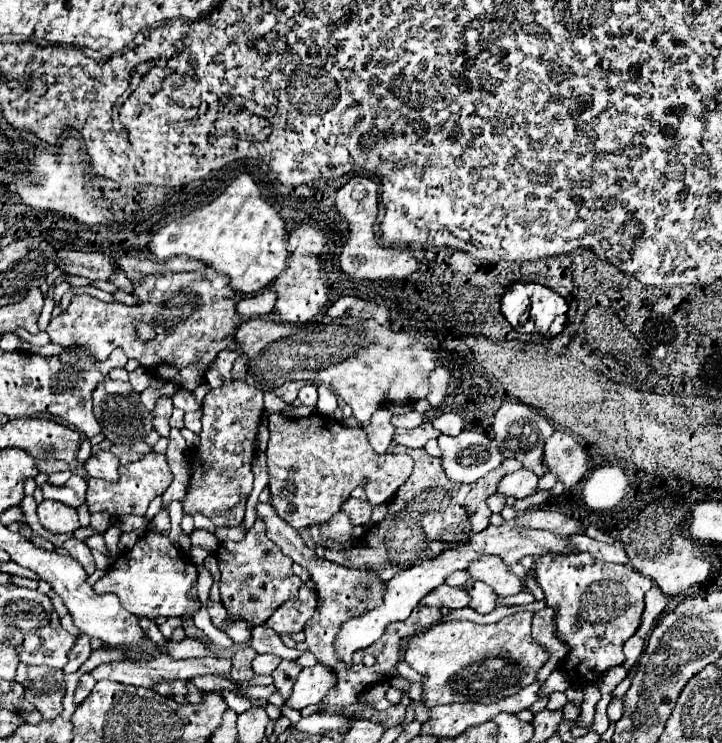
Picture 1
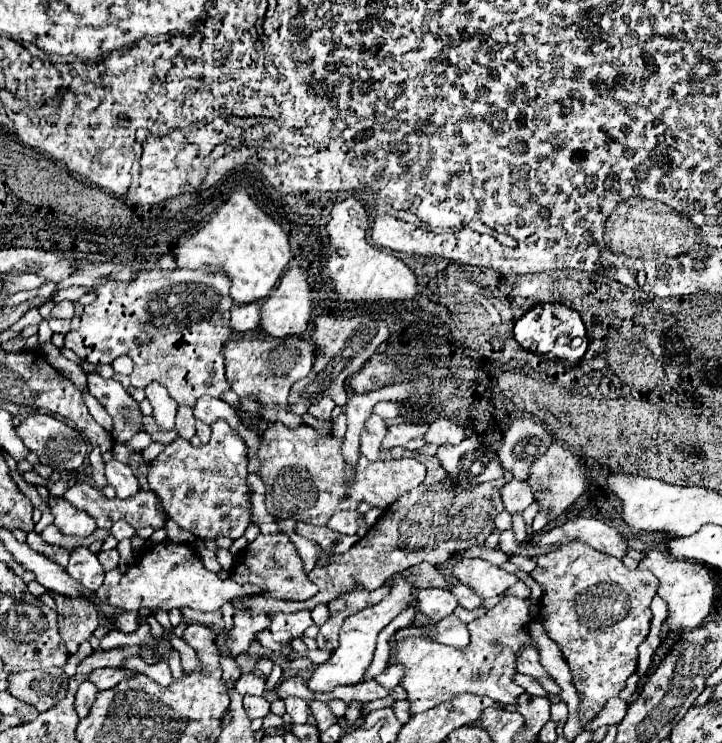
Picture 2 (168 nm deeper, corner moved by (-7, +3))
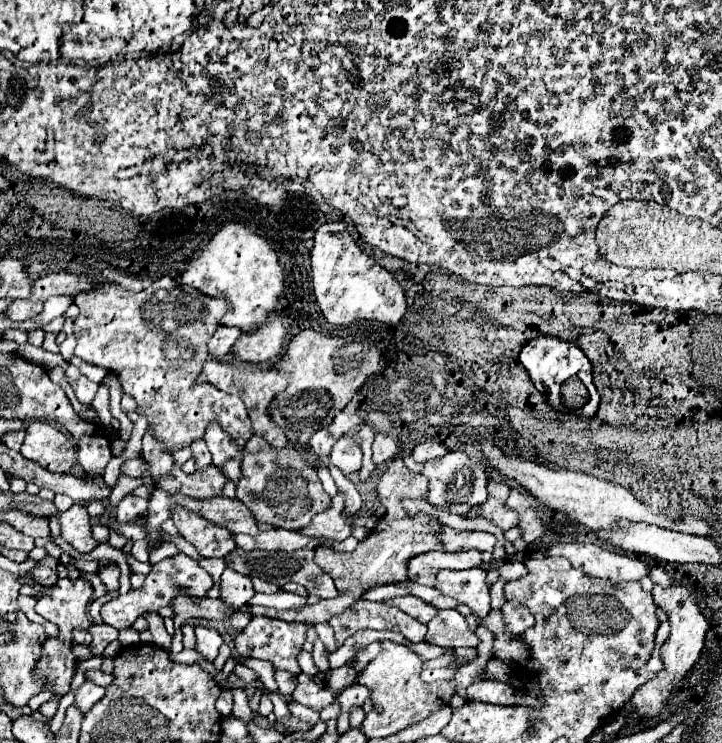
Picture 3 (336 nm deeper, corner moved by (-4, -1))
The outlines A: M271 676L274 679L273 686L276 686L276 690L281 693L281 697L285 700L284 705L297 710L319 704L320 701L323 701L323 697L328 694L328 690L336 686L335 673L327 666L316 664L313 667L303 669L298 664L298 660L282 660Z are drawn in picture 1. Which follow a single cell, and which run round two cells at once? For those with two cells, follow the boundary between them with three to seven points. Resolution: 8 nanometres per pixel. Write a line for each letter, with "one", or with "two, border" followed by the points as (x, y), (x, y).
A: two, border (302, 668), (297, 674), (289, 695), (285, 700)

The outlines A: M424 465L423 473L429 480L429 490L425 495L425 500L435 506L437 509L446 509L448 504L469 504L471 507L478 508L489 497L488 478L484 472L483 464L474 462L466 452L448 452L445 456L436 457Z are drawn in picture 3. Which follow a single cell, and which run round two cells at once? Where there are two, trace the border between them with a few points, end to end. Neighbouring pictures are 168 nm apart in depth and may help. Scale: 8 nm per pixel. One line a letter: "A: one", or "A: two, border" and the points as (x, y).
A: one

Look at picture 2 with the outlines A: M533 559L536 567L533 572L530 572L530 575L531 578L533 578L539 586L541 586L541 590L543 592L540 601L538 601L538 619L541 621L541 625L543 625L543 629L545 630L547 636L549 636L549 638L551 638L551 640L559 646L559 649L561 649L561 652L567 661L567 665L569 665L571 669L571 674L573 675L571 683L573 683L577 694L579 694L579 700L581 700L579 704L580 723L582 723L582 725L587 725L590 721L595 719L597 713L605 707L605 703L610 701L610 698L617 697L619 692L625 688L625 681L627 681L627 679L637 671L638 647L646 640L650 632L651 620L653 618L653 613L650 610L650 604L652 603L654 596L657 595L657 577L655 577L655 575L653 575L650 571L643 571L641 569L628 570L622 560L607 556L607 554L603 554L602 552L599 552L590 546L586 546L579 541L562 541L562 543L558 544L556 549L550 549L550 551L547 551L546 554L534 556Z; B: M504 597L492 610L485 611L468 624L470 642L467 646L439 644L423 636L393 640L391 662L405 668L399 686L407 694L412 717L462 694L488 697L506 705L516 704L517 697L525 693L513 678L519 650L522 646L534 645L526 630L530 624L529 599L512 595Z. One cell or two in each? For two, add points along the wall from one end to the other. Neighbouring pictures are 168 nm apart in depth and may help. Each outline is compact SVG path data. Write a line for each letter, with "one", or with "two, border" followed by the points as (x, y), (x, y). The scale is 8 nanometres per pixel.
A: one
B: one

